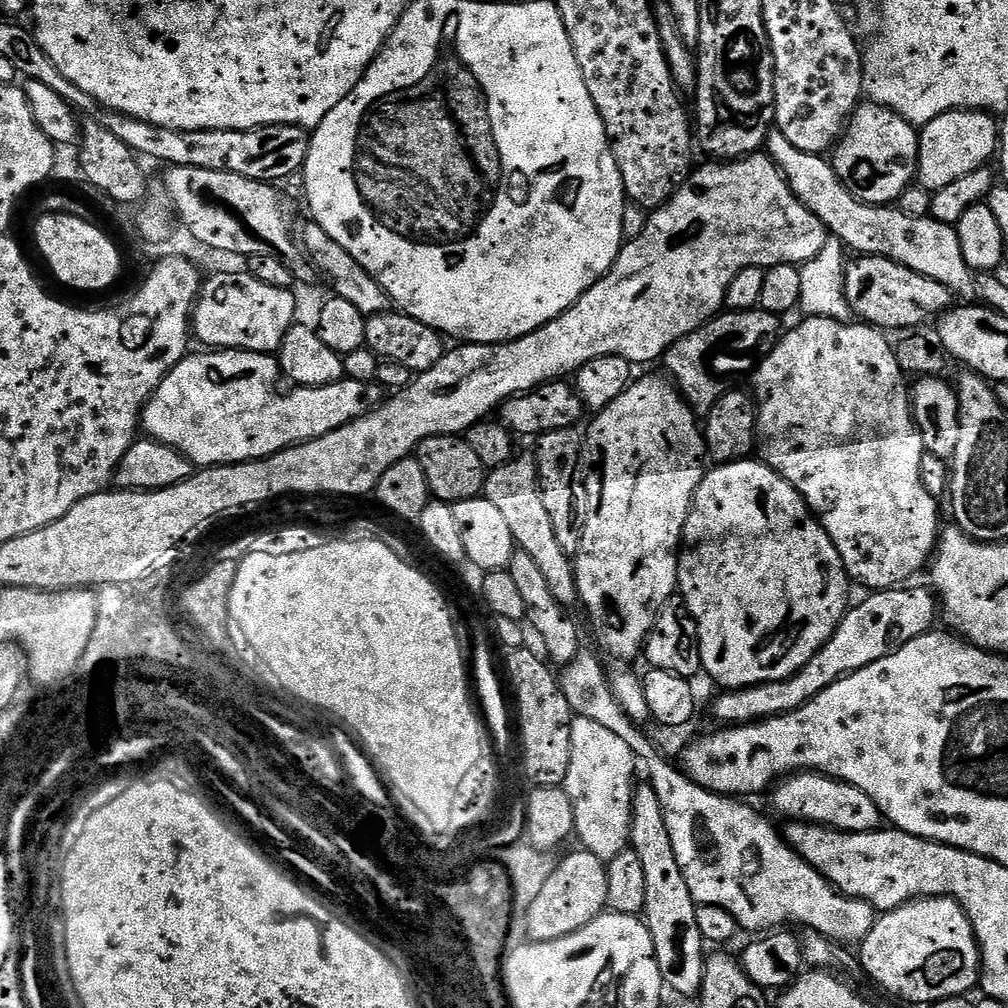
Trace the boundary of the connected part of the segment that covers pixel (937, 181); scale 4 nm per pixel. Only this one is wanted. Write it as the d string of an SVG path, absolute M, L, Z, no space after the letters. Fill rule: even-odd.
M957 110L947 112L919 129L920 152L917 154L915 179L919 187L929 192L942 190L942 186L950 186L950 182L958 182L958 178L966 178L966 174L974 174L974 170L985 167L988 159L998 152L998 124L987 112L970 112Z

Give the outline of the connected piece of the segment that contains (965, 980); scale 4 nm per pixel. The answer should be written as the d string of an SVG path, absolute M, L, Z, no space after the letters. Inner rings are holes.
M948 896L921 898L912 901L911 904L904 904L901 908L896 908L892 912L877 915L873 929L858 944L858 959L865 977L869 976L878 987L885 988L890 995L897 996L900 1000L909 1000L912 1004L934 1006L939 1000L954 998L955 996L968 996L971 993L971 988L975 989L980 983L980 948L976 944L976 932L972 929L972 923L968 920L968 915L962 910L960 903L957 900L951 900Z

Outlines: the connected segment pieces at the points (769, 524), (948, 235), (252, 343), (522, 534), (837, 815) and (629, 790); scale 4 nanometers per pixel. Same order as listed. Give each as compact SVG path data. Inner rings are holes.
M745 458L735 460L733 464L716 464L713 469L713 472L712 469L705 471L704 481L698 486L692 499L684 527L682 551L679 555L680 565L676 575L679 595L694 618L698 630L700 662L703 671L706 676L708 672L710 679L717 680L721 684L719 687L724 690L753 688L756 684L788 680L795 672L802 670L802 666L806 666L806 662L810 662L810 658L814 658L818 650L822 650L824 643L830 640L840 627L844 613L850 607L848 572L844 568L834 542L830 542L830 534L826 534L826 530L810 509L800 508L803 498L798 494L798 490L794 490L794 486L790 486L790 482L783 480L771 466L759 458Z
M769 131L766 141L766 154L779 166L780 172L788 179L792 193L804 203L812 214L823 222L825 228L835 239L844 243L845 249L849 253L856 252L852 254L881 256L887 260L893 260L910 270L914 270L914 274L922 274L934 282L940 282L942 286L952 292L953 297L960 299L961 296L964 299L961 301L972 302L977 299L976 276L972 267L966 262L966 258L962 258L962 242L958 242L958 234L953 225L938 222L932 219L931 215L922 218L910 218L910 214L902 214L902 210L898 206L867 204L859 200L847 188L842 178L836 176L833 165L827 159L824 161L823 155L798 150L794 146L790 146L786 134L781 132Z
M247 270L240 272L220 272L203 281L199 297L194 305L191 327L194 336L201 340L208 350L239 350L242 352L275 353L286 338L293 324L297 323L295 291L278 286L266 286L258 282Z
M513 455L511 460L499 464L487 473L482 493L484 499L494 502L494 507L502 513L504 520L510 525L510 534L514 538L519 551L530 554L534 558L538 570L542 570L550 594L558 603L571 606L577 603L576 573L570 557L558 546L558 538L554 534L554 525L550 522L550 514L546 514L546 506L542 506L540 493L540 475L536 469L535 455Z
M819 772L793 774L783 782L776 784L771 796L773 806L782 815L789 816L787 819L792 822L804 821L810 824L819 824L826 828L834 828L837 832L875 832L882 824L878 806L874 806L872 799L866 794L862 794L862 790L841 780L833 780L830 776L821 776Z
M573 715L570 726L570 770L562 785L574 810L574 836L601 862L612 860L629 847L632 794L637 783L637 756L613 731L593 719Z

